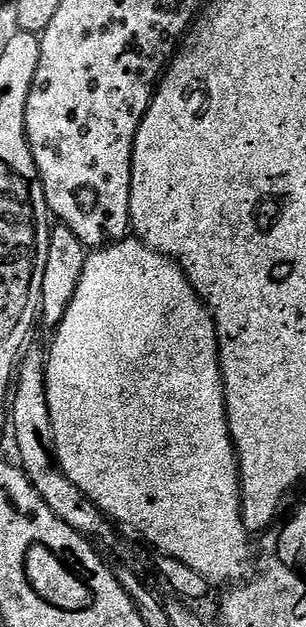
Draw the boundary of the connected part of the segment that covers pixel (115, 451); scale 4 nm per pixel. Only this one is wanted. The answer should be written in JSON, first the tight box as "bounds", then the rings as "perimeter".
{"bounds":[46,237,250,584],"perimeter":[[[129,237],[120,240],[118,243],[109,243],[107,247],[101,247],[93,250],[91,254],[85,258],[84,268],[82,269],[82,277],[78,281],[78,289],[74,289],[74,301],[70,301],[70,309],[66,309],[66,317],[62,317],[60,326],[55,328],[52,339],[52,351],[46,355],[46,397],[50,405],[50,421],[54,425],[54,437],[56,438],[56,462],[64,471],[64,476],[70,481],[74,481],[74,485],[78,485],[78,489],[82,489],[82,493],[86,493],[86,497],[90,502],[96,504],[109,519],[117,524],[125,523],[128,527],[133,527],[136,531],[141,531],[154,546],[157,547],[157,552],[160,555],[169,555],[178,561],[182,561],[182,565],[190,565],[190,569],[194,569],[197,573],[202,573],[202,577],[206,577],[209,584],[224,583],[227,579],[239,580],[240,574],[244,571],[244,566],[248,563],[248,538],[250,532],[245,526],[243,517],[240,516],[240,463],[236,460],[236,447],[232,444],[230,437],[230,429],[228,428],[228,414],[226,413],[226,401],[224,400],[224,378],[220,372],[220,347],[216,344],[216,322],[212,320],[212,313],[208,310],[203,299],[197,295],[196,290],[190,285],[190,281],[184,276],[183,269],[178,264],[169,259],[166,255],[161,255],[159,251],[153,251],[151,247],[147,247],[135,237]]]}

